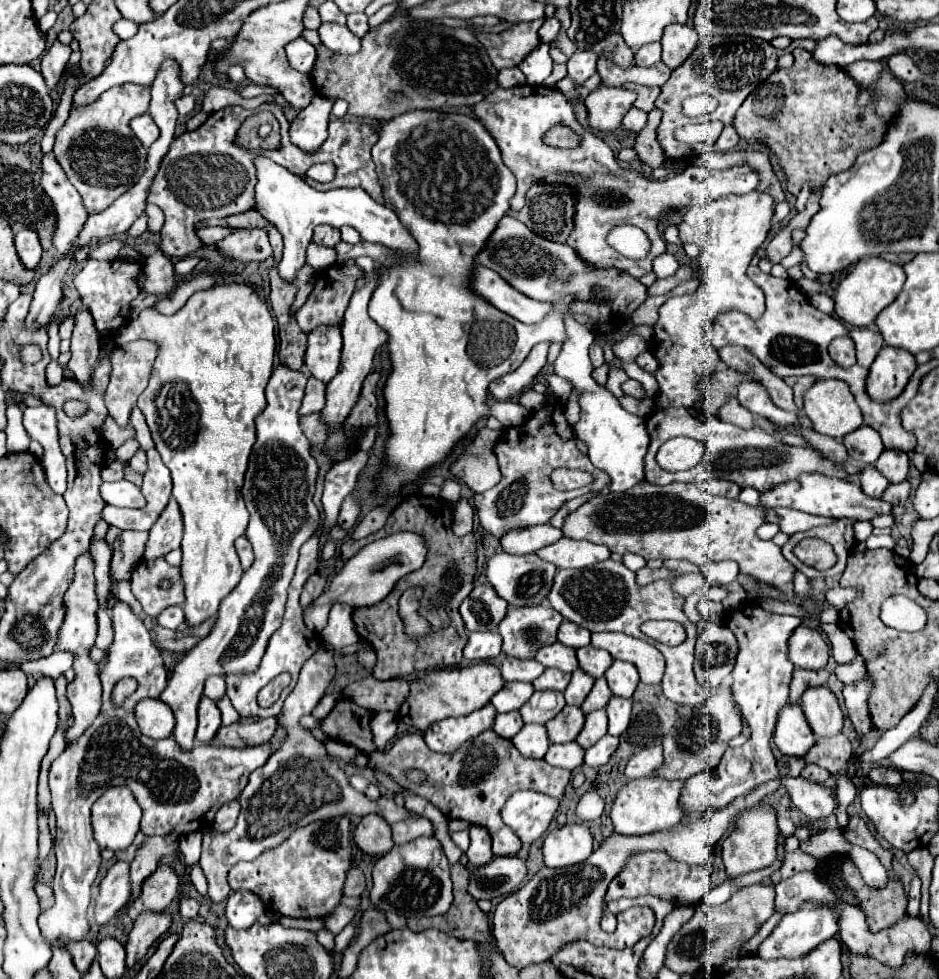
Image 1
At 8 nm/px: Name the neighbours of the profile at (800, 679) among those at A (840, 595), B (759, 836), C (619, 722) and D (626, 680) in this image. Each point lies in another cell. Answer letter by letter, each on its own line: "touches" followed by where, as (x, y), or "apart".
A: apart
B: apart
C: apart
D: apart

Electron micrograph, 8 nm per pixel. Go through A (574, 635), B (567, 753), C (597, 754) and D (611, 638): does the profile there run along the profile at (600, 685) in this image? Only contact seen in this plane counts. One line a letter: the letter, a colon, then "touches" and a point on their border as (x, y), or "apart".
A: apart
B: apart
C: apart
D: apart

